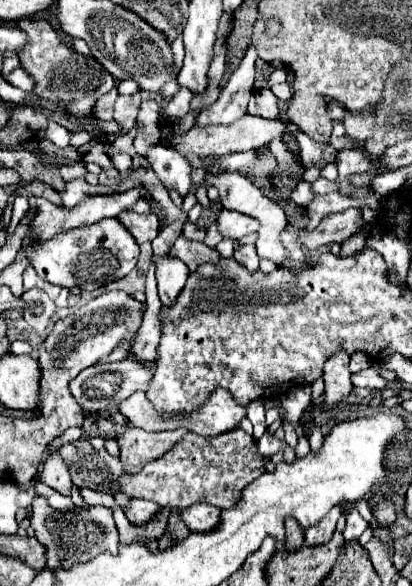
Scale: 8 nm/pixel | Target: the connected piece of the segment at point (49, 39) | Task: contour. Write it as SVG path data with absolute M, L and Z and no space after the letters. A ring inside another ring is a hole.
M22 19L18 25L30 37L30 43L20 51L20 67L24 67L36 79L34 93L68 109L72 115L94 117L94 101L114 87L114 77L106 71L106 67L98 59L80 55L64 45L48 21Z

